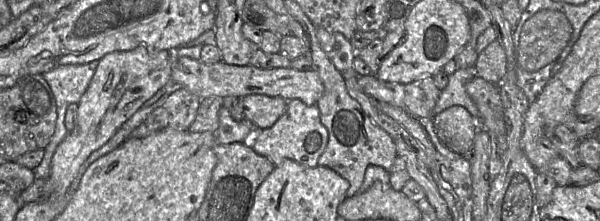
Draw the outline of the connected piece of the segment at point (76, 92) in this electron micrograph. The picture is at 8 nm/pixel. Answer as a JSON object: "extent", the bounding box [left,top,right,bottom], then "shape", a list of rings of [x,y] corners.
{"extent":[34,60,98,179],"shape":[[[98,60],[85,64],[62,65],[43,73],[55,96],[58,118],[55,134],[45,148],[45,156],[41,164],[34,170],[36,179],[50,177],[53,156],[60,143],[69,134],[65,124],[67,109],[69,105],[79,103],[97,66]]]}

